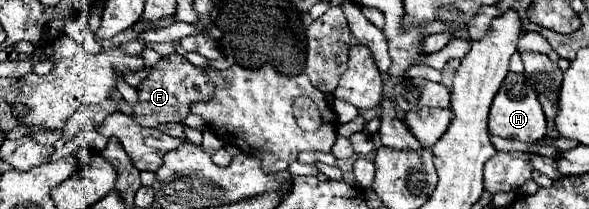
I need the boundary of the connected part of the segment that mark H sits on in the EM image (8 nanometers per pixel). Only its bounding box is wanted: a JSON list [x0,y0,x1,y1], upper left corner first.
[488,72,546,142]

